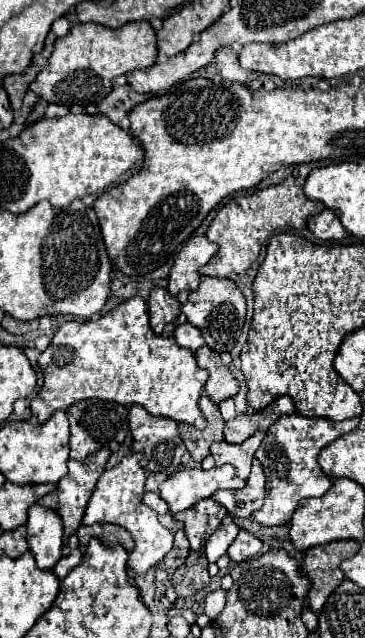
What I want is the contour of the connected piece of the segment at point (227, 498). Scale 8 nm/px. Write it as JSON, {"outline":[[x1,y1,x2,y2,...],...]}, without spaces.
{"outline":[[253,461,253,469,251,475,245,483,243,489,239,491,219,491,215,493,215,501,219,501,219,505,223,505,229,515,233,517,251,517,265,499,265,475,263,475,263,467,259,465,259,461]]}

